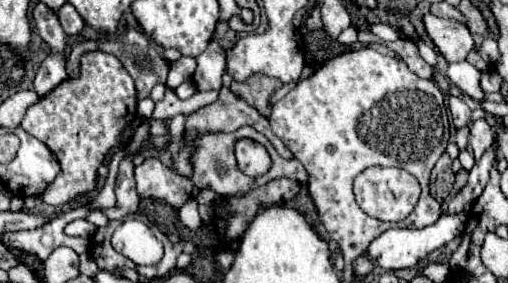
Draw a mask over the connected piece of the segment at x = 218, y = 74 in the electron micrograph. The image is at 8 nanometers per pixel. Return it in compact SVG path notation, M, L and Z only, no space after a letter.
M209 43L209 47L197 57L197 71L193 75L193 83L199 91L219 91L225 75L225 55L217 43Z

